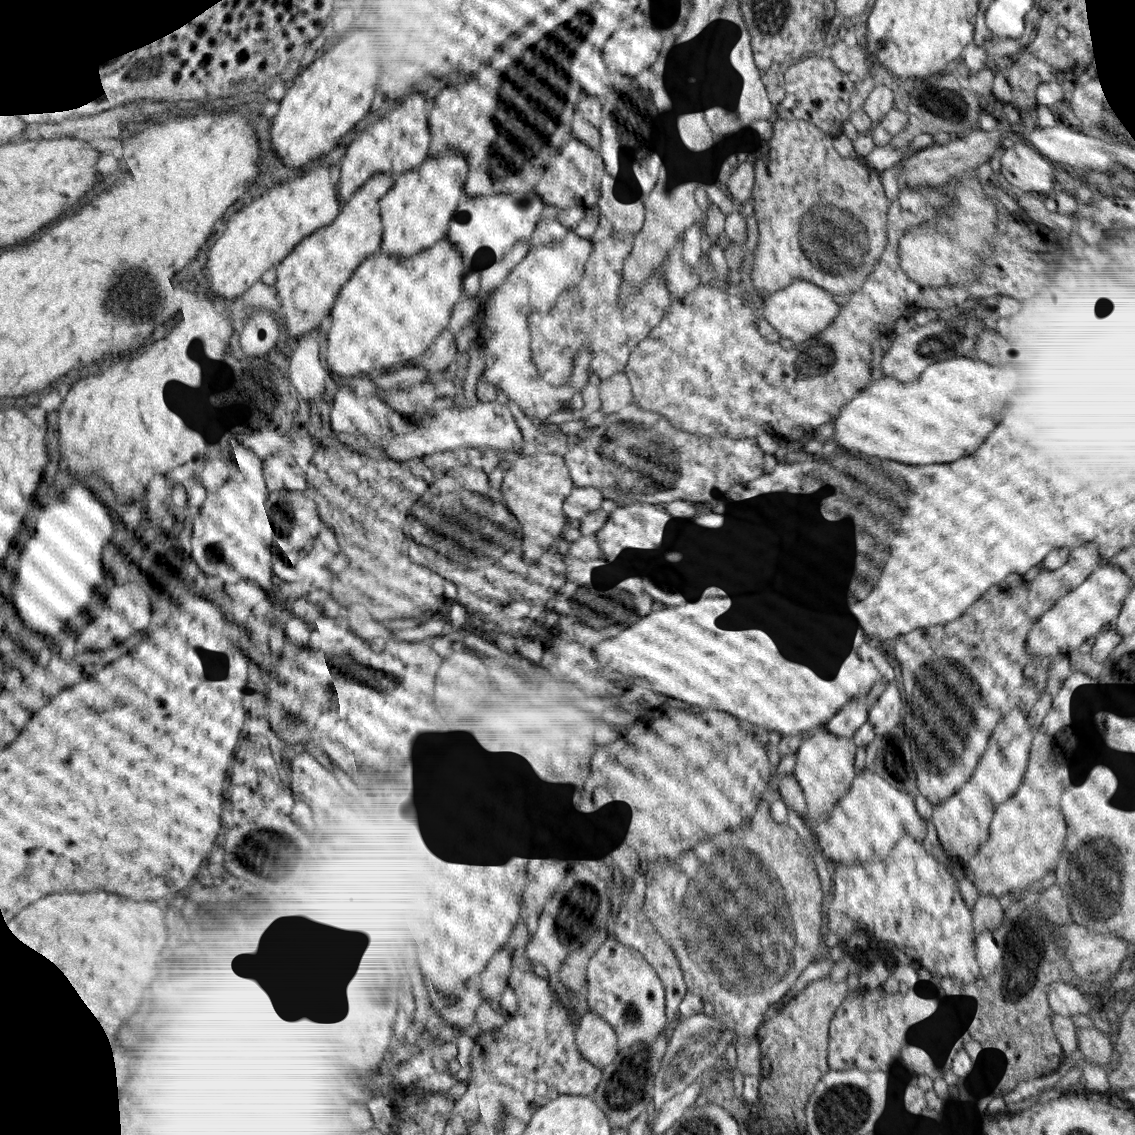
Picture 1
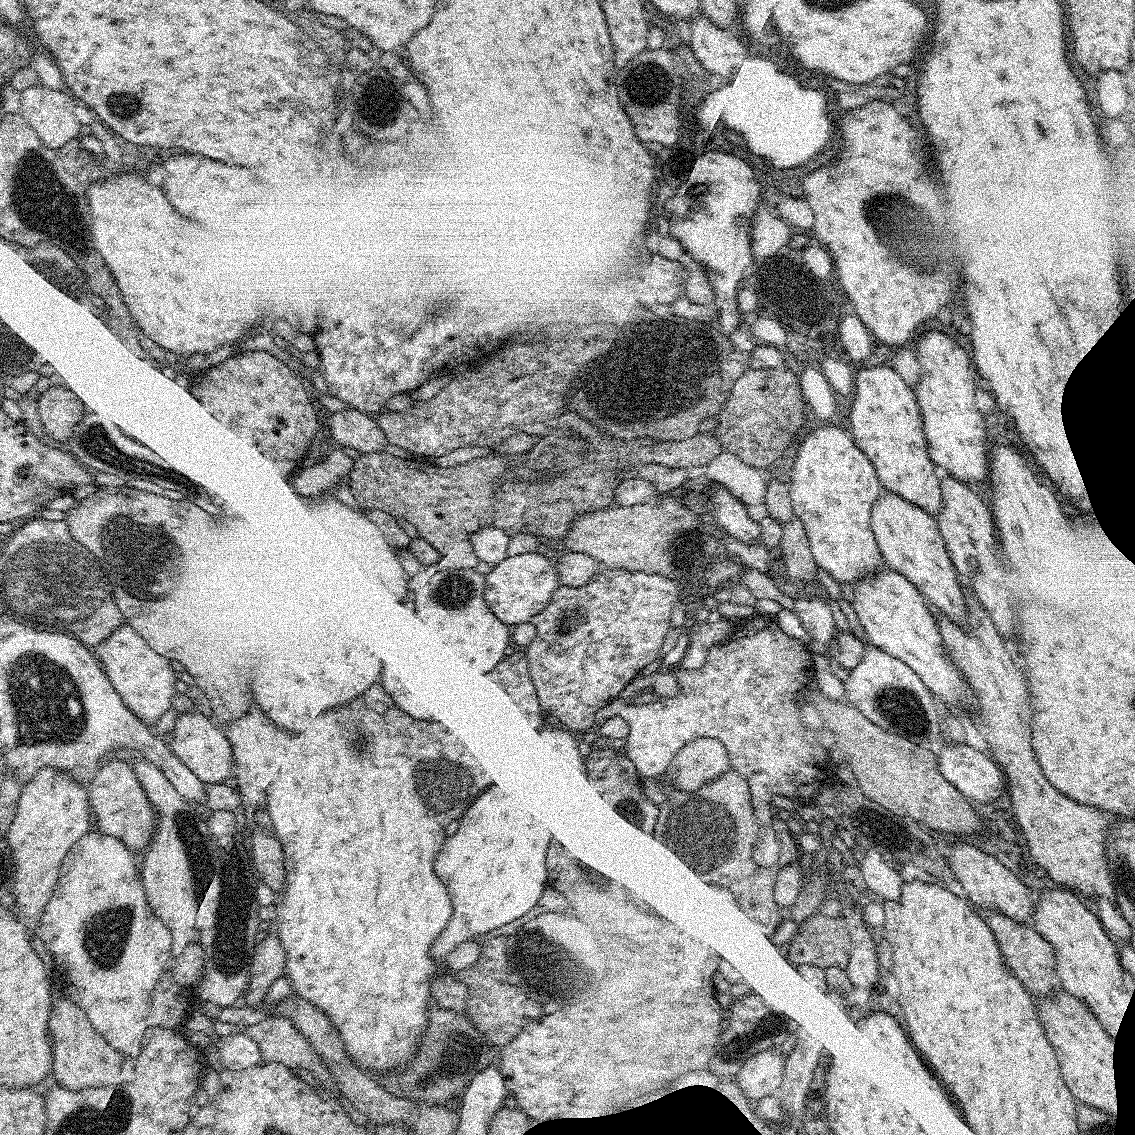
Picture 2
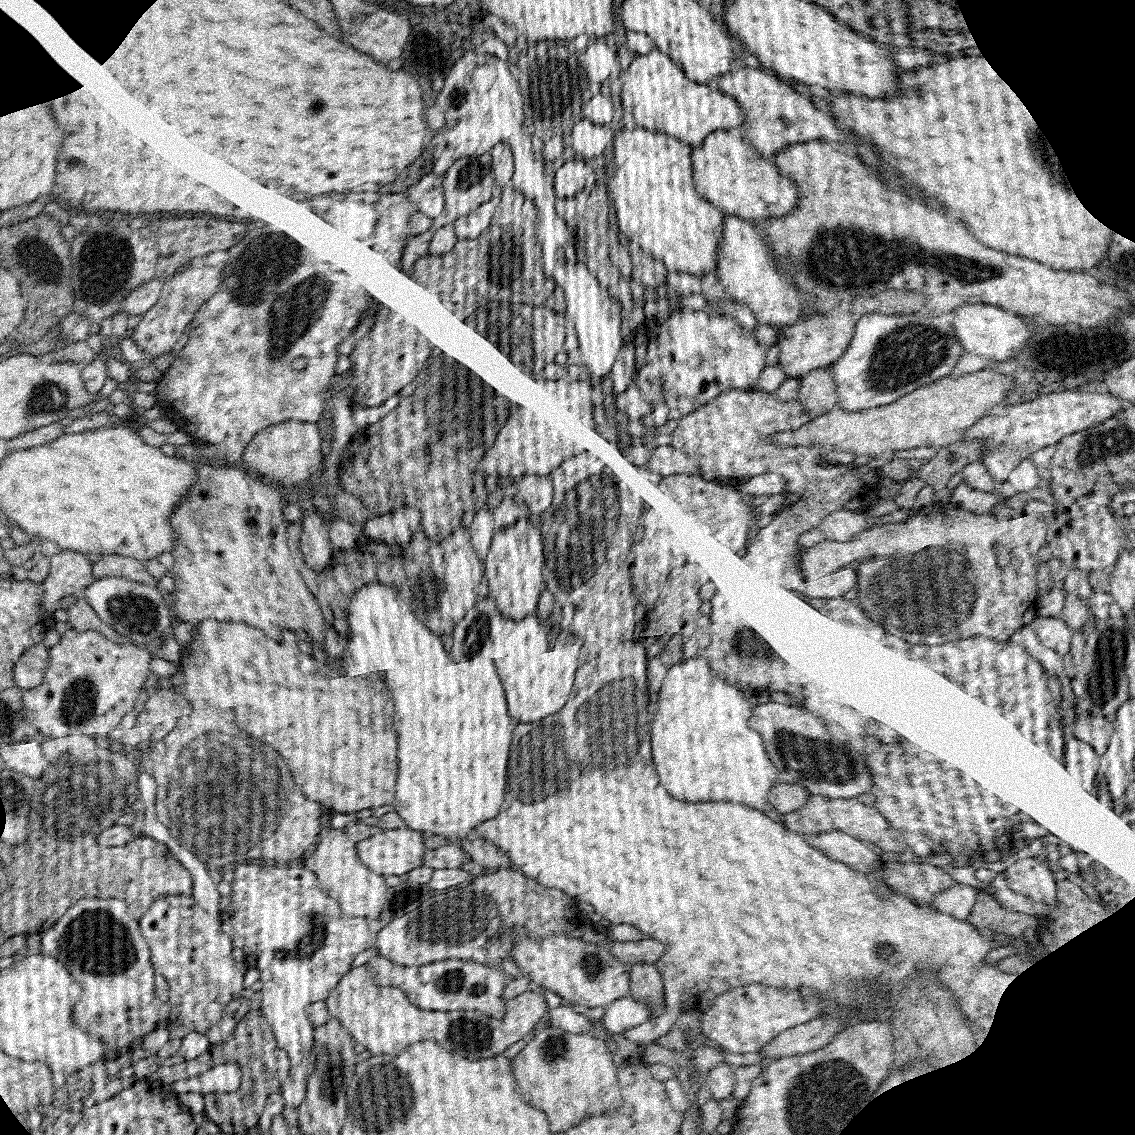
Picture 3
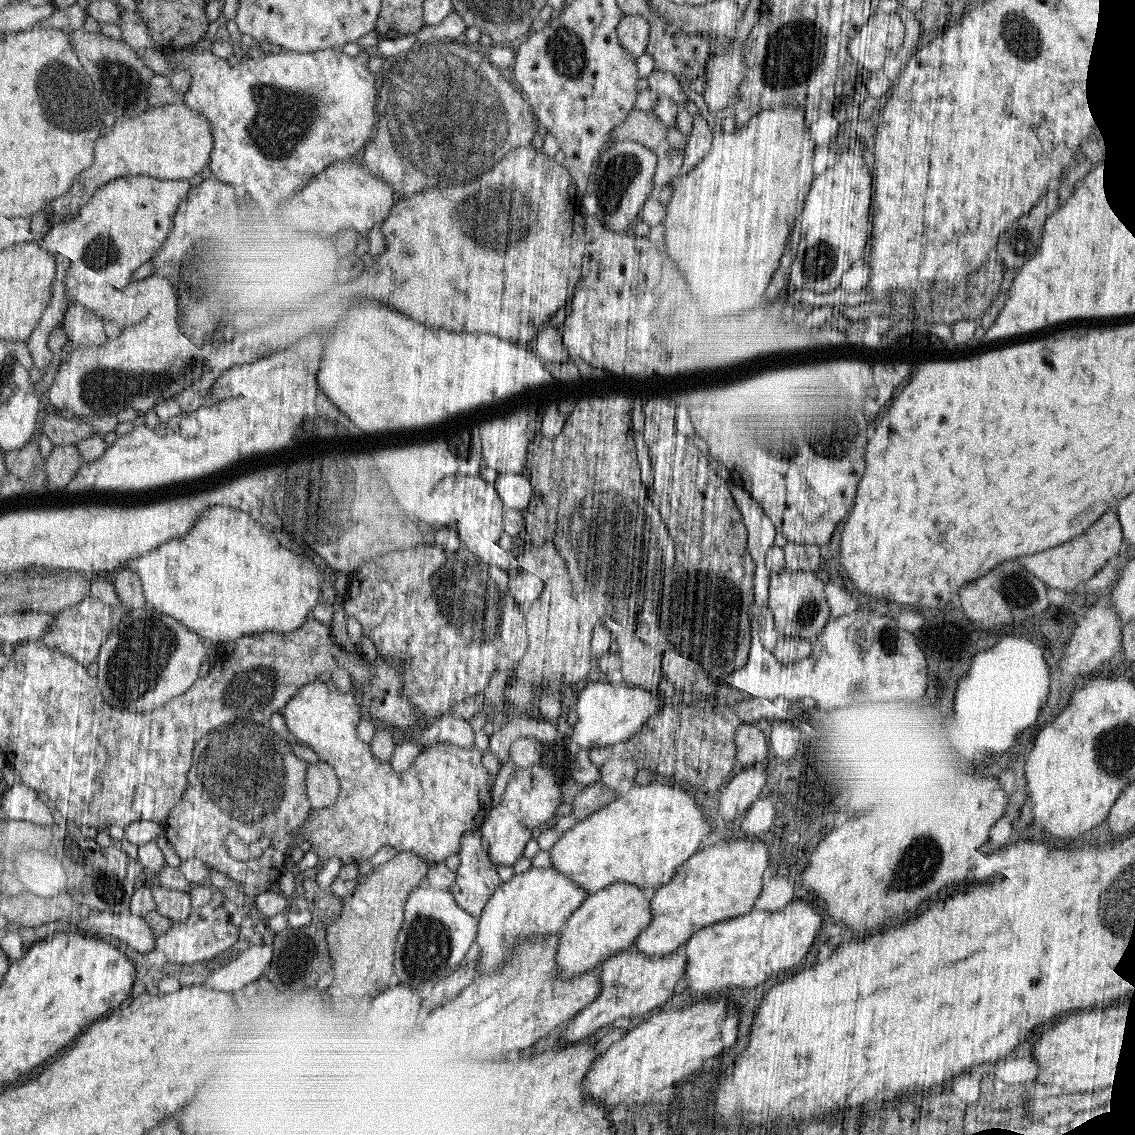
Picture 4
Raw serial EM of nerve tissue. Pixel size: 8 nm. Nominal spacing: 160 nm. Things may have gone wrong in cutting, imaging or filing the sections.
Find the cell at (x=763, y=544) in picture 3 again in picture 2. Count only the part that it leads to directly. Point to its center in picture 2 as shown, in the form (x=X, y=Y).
(x=744, y=695)

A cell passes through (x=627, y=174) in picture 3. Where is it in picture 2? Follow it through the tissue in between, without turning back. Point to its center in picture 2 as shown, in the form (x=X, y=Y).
(x=833, y=486)

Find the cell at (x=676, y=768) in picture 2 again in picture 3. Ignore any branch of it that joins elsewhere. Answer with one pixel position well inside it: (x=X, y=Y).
(x=840, y=523)

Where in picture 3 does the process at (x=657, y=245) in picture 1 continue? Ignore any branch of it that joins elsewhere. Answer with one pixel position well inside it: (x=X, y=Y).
(x=937, y=413)

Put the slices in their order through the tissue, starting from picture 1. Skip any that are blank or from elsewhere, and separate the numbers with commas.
1, 3, 4, 2

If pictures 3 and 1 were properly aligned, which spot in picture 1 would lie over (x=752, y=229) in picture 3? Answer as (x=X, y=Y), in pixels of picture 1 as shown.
(x=477, y=177)

